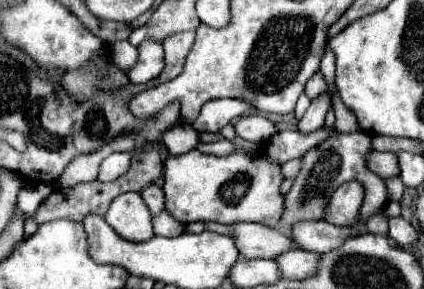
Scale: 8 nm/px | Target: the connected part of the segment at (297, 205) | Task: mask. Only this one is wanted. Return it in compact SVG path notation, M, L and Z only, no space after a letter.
M352 132L352 134L334 134L332 138L324 140L320 146L308 150L302 156L302 168L298 176L294 178L292 188L284 196L284 212L278 222L278 230L284 230L286 234L292 230L296 222L302 220L320 220L324 216L324 208L328 204L328 198L332 192L348 180L358 180L366 188L364 204L360 206L360 224L366 224L370 216L384 210L388 202L388 190L380 176L376 176L366 166L366 154L372 152L372 138L364 132Z

